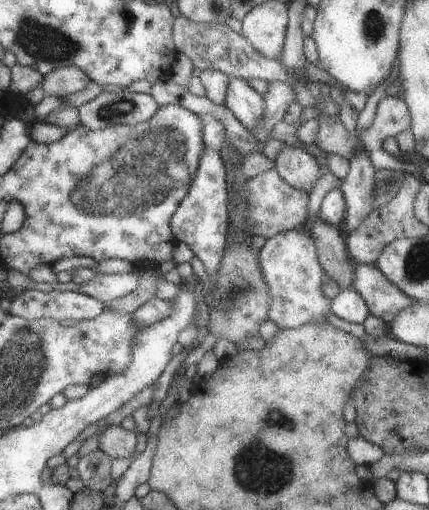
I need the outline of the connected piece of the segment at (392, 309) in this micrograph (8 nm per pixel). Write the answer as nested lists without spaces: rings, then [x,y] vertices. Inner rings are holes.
[[[354,264],[350,289],[362,296],[370,315],[387,324],[402,308],[413,302],[372,264]]]

